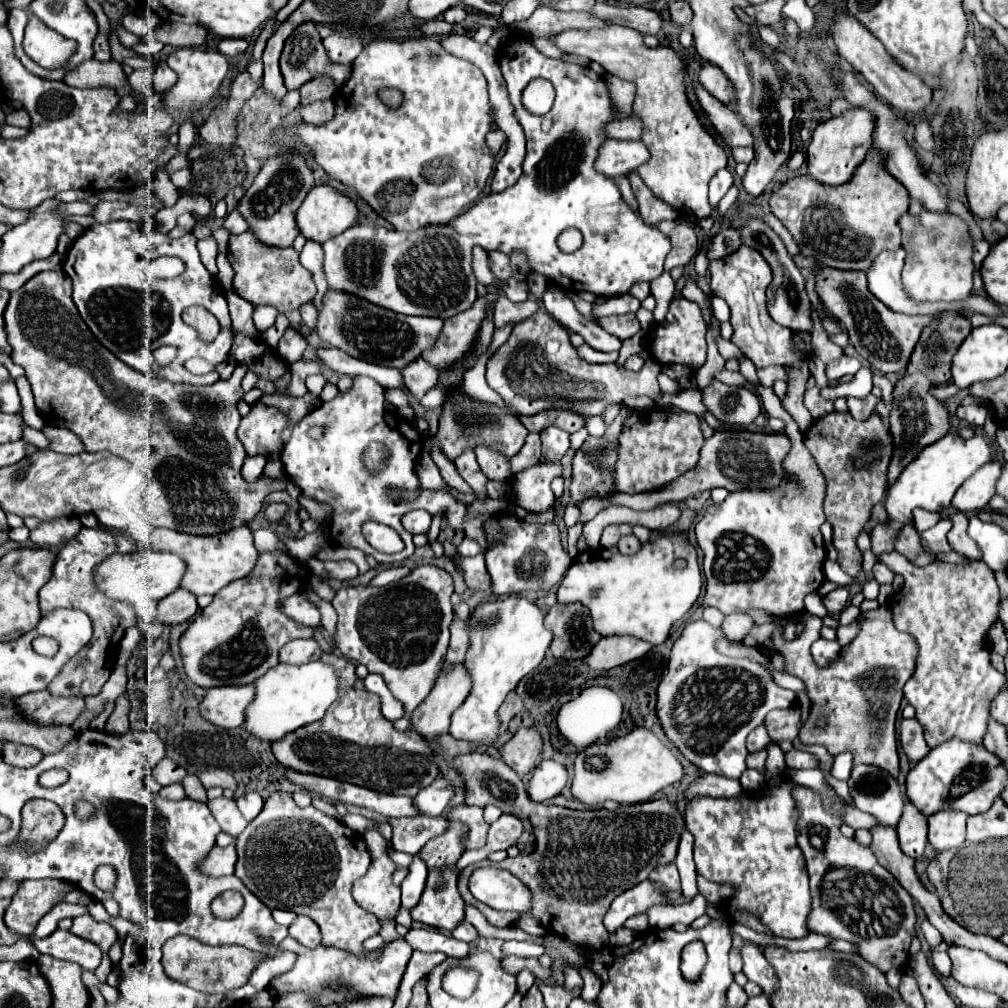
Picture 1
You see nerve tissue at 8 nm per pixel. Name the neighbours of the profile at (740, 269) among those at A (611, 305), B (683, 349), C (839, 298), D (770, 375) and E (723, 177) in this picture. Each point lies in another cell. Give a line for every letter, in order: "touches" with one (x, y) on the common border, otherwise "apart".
A: apart
B: apart
C: apart
D: touches (771, 365)
E: apart

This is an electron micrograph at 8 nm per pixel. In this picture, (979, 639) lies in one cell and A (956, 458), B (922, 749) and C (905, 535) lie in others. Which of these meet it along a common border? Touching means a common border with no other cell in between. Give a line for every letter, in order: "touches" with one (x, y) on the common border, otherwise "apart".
A: touches (885, 553)
B: touches (923, 732)
C: touches (911, 561)

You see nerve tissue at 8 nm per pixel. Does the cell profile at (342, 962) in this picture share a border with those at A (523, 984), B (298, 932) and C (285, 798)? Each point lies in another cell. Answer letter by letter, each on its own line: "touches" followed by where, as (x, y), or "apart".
A: apart
B: touches (302, 944)
C: touches (351, 953)

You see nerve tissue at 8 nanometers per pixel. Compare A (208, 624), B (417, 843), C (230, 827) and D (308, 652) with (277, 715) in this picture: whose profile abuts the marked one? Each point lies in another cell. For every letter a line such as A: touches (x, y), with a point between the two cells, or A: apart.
A: touches (267, 671)
B: apart
C: apart
D: touches (301, 663)

